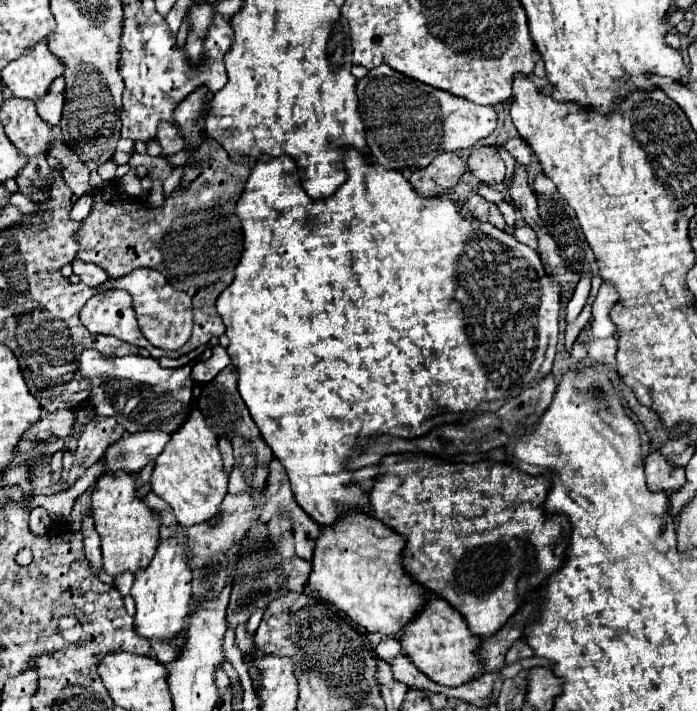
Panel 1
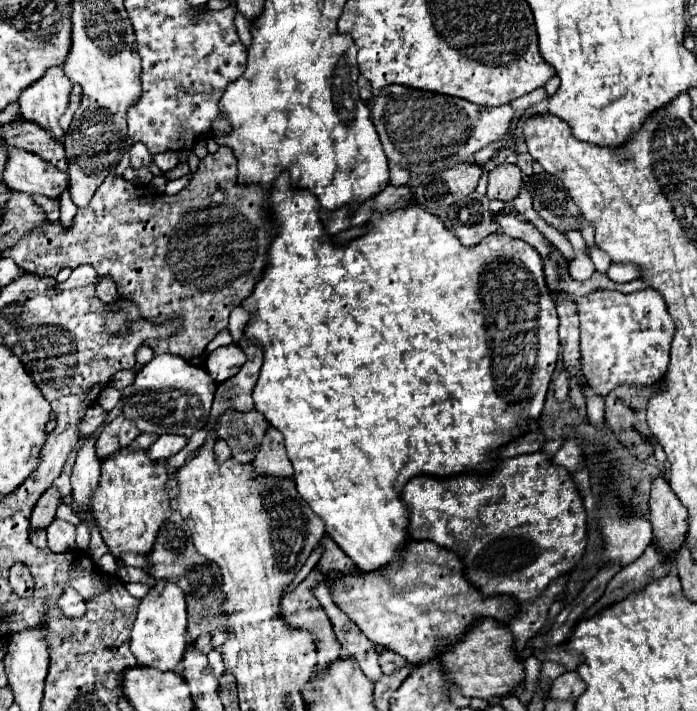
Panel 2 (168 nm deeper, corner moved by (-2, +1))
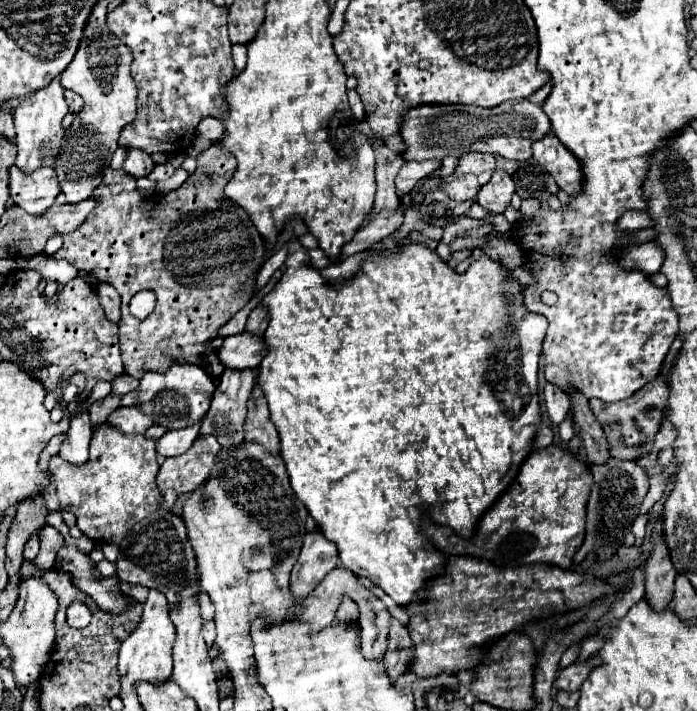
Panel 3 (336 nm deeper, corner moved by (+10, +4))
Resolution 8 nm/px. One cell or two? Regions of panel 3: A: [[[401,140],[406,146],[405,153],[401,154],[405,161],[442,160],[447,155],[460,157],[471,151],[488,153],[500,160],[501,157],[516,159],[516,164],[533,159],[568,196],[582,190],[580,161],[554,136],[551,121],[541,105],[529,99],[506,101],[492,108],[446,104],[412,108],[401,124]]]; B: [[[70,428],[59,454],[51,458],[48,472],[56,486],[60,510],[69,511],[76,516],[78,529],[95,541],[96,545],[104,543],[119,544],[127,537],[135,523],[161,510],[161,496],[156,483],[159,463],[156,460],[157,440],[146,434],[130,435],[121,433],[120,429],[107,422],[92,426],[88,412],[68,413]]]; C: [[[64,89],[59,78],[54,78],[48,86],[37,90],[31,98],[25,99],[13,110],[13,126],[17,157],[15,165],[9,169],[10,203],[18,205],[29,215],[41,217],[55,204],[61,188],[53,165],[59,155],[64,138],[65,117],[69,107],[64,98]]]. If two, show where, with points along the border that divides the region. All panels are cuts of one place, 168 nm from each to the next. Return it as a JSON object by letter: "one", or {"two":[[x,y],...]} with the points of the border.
{"A":{"two":[[551,132],[531,145],[532,158]]},"B":{"two":[[93,426],[86,460],[81,464],[74,464],[58,456]]},"C":{"two":[[15,165],[24,172],[32,172],[42,166],[52,167]]}}

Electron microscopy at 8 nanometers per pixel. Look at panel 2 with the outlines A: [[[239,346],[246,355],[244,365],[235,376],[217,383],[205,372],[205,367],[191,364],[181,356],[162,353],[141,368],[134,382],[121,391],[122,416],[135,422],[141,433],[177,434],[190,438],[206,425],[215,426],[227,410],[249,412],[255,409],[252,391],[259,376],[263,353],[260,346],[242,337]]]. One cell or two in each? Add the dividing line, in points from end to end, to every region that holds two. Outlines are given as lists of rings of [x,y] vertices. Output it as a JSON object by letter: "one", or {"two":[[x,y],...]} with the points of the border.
{"A":{"two":[[218,383],[211,401],[206,420],[207,424]]}}

